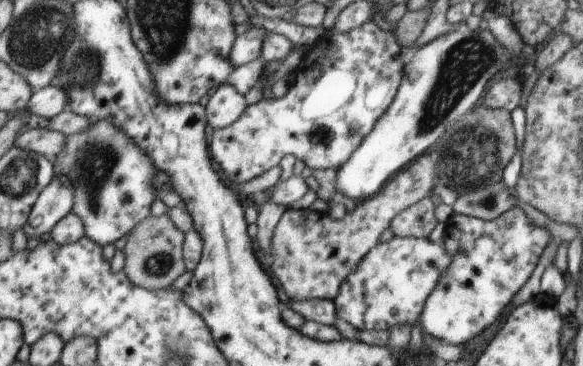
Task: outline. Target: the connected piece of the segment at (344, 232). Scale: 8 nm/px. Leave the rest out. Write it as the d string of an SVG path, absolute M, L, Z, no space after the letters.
M429 154L414 159L408 167L395 173L376 195L355 202L353 210L346 211L341 219L332 219L326 212L309 208L298 210L286 208L278 219L277 225L274 226L267 250L271 260L267 267L274 272L275 280L280 282L284 294L296 300L304 300L304 298L332 300L342 280L356 268L360 259L373 247L372 242L377 240L379 234L389 227L392 217L418 203L430 192L432 180L436 180L434 171L435 166Z

